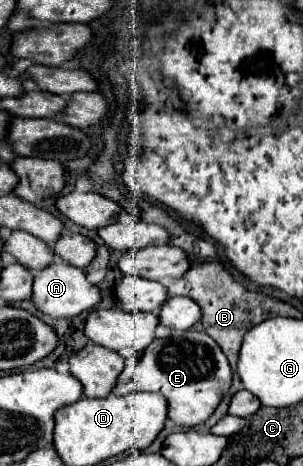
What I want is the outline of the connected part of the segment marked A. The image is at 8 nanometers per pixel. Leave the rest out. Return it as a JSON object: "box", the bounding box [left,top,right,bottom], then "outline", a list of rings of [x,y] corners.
{"box":[33,262,103,318],"outline":[[[55,262],[35,276],[33,300],[41,312],[55,318],[69,318],[69,316],[79,316],[81,312],[97,306],[103,300],[103,294],[99,286],[87,282],[85,270],[73,268],[71,264],[65,264],[65,262]]]}

